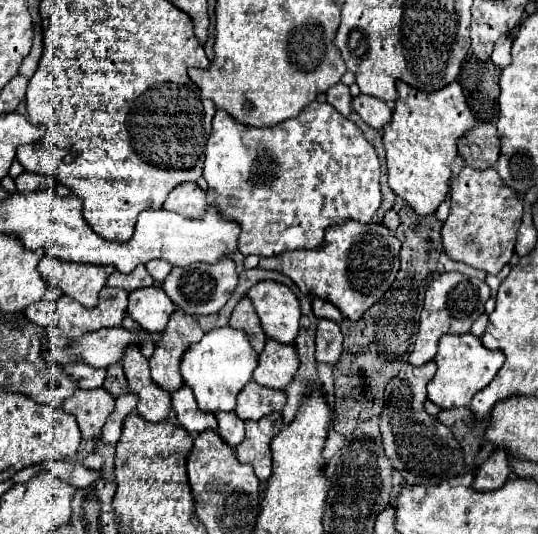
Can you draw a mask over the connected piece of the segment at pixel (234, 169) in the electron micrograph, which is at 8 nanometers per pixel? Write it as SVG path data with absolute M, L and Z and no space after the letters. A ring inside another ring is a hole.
M312 101L308 107L302 109L302 113L296 119L286 119L284 123L278 123L276 127L248 127L236 123L236 119L222 109L212 119L212 133L206 143L206 167L204 167L204 179L208 181L208 205L216 205L228 221L234 221L240 225L240 237L238 237L238 251L242 255L258 255L258 257L274 257L286 251L298 251L298 249L316 249L324 241L324 231L332 225L342 225L346 221L358 221L358 223L370 223L376 215L382 193L380 193L380 159L376 149L364 139L362 131L346 117L342 117L332 105Z

